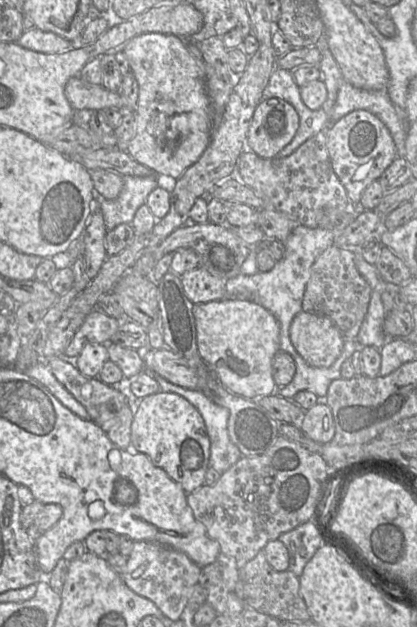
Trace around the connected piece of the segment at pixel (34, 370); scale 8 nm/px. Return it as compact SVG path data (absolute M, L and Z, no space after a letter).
M40 361L24 371L29 377L43 384L66 408L83 420L90 420L84 406L78 402L55 378L45 361Z

